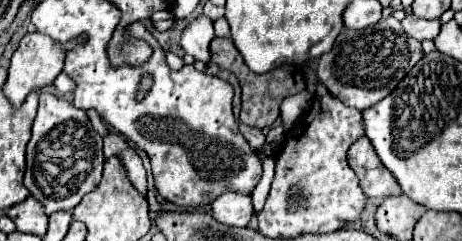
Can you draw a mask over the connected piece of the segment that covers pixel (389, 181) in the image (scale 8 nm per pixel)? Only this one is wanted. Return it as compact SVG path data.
M360 137L350 145L348 149L348 161L354 173L360 179L360 187L366 193L366 197L390 197L390 195L400 195L398 183L394 181L392 173L378 161L378 155L374 153L374 147L366 137Z

